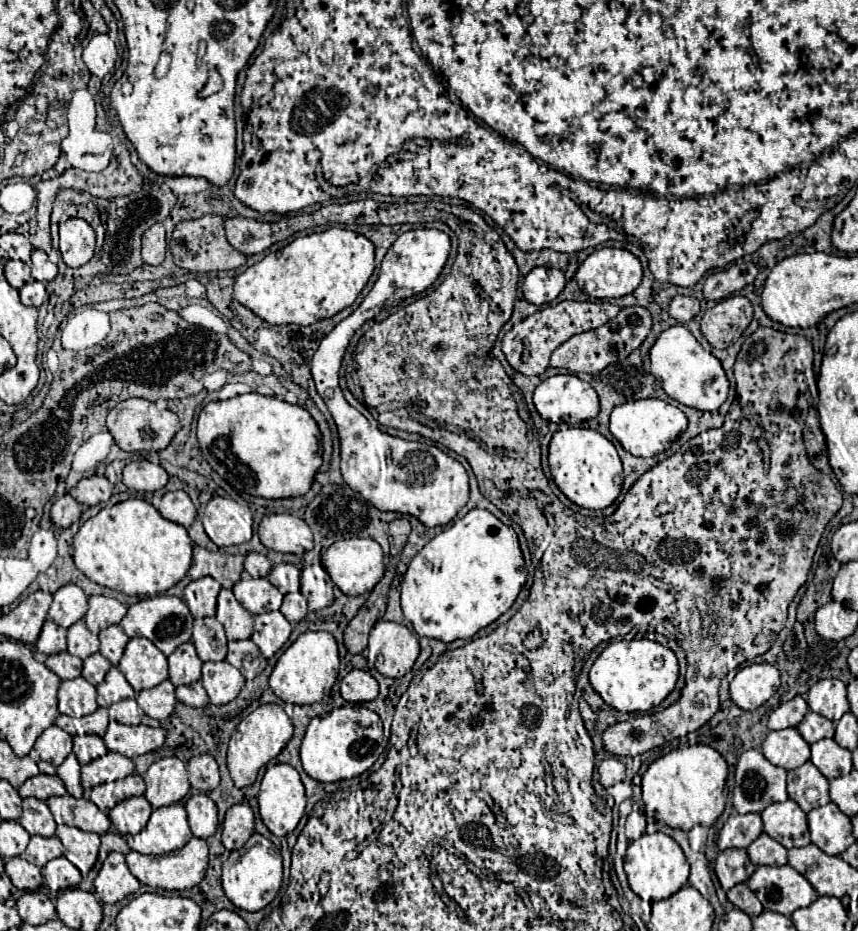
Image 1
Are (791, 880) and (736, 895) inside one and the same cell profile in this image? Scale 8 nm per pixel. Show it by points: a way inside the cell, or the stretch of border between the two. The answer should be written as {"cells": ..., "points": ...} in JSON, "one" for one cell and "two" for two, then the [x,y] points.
{"cells":"two","points":[[746,883],[747,887],[759,899],[764,910]]}

